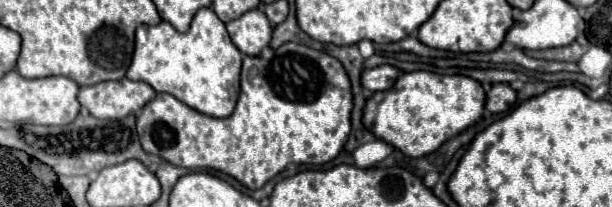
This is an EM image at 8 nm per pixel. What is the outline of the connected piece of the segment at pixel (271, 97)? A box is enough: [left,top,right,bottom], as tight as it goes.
[137,43,351,189]

